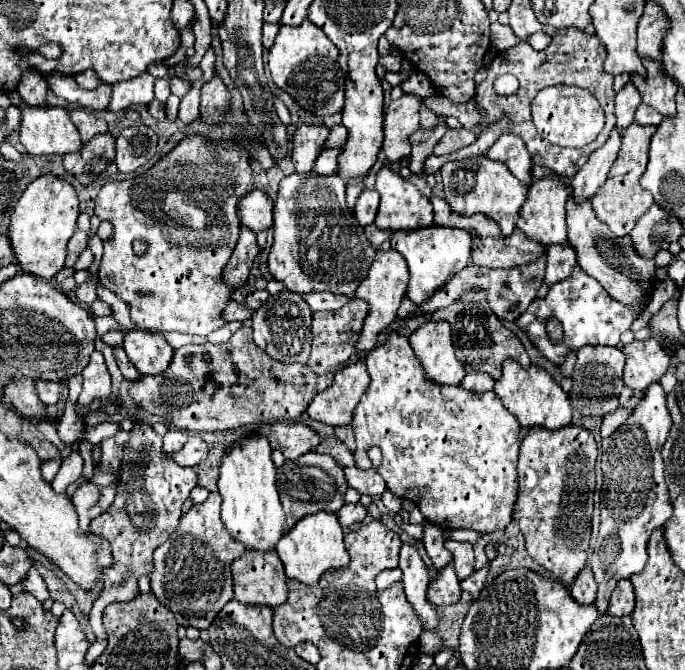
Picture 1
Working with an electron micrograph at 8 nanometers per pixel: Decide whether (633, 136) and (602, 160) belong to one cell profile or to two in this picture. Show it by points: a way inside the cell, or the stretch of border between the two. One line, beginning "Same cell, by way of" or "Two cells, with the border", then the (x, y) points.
Two cells, with the border (590, 201), (607, 181), (609, 170), (621, 149), (621, 133)

